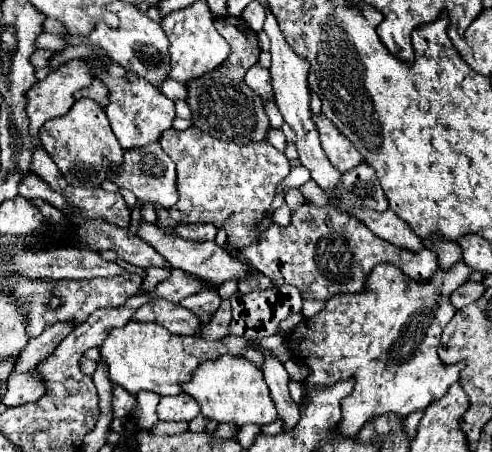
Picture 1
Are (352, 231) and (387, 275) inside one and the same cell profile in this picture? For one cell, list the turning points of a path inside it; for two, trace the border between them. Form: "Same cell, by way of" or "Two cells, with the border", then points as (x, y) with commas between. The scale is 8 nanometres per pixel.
Two cells, with the border (363, 289), (365, 287), (365, 277), (369, 275), (372, 268), (378, 267), (383, 263), (394, 264), (406, 276), (415, 280)

